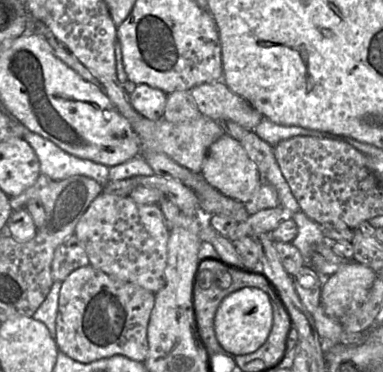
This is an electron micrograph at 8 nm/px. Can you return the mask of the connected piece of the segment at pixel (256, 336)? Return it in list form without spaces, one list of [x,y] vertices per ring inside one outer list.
[[[253,287],[241,288],[226,296],[214,318],[215,335],[224,350],[233,355],[247,355],[258,350],[267,340],[273,323],[269,296]]]

